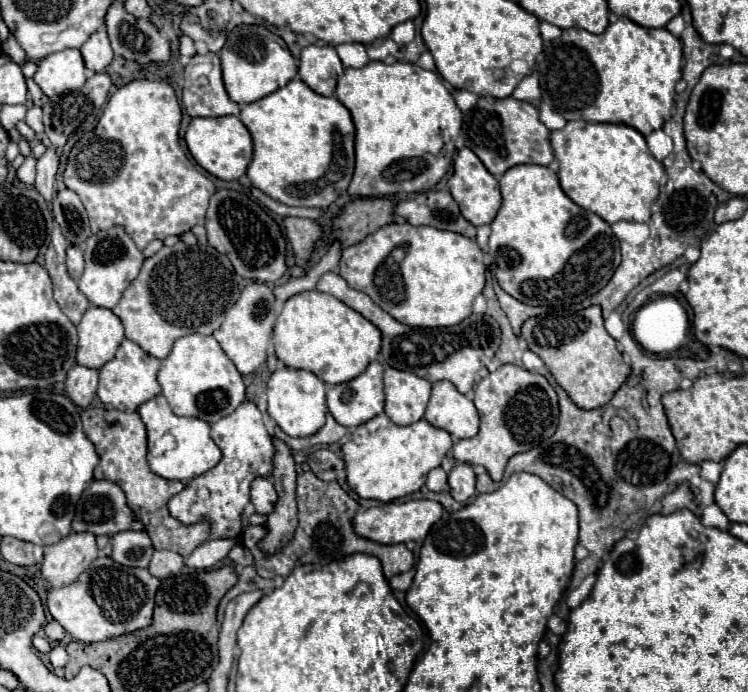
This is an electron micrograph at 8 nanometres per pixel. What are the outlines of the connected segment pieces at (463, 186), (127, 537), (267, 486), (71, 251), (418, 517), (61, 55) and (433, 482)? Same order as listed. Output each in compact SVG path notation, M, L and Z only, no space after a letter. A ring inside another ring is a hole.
M460 148L454 158L454 174L448 178L448 188L456 204L460 206L462 216L474 224L490 224L500 208L502 196L500 196L500 186L498 180L486 170L486 166L480 162L480 158L470 150L470 148Z
M120 532L112 540L112 560L122 564L122 566L132 566L132 568L148 568L150 558L152 558L152 542L146 532Z
M258 476L258 480L254 480L252 484L252 504L256 508L256 512L260 514L270 514L274 510L276 504L276 490L270 478Z
M68 246L66 266L68 266L68 274L70 274L74 280L78 280L78 278L82 276L84 256L82 256L82 248L80 248L80 246Z
M408 500L408 502L388 502L376 508L360 508L354 516L356 534L380 542L380 544L402 544L410 540L424 540L430 526L440 520L444 506L436 500Z
M68 48L46 56L38 64L34 82L42 88L46 96L82 88L82 84L86 82L86 68L82 54L76 48Z
M434 468L430 474L428 474L428 480L426 480L426 486L428 490L432 492L442 492L448 488L448 480L446 480L446 472L442 468Z

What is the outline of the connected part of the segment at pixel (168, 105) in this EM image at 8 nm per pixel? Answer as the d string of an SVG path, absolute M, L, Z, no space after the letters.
M134 80L110 96L98 126L76 142L64 170L64 184L82 198L92 232L120 224L136 246L144 250L154 238L164 240L172 234L180 236L192 226L204 224L208 200L216 192L216 186L180 148L180 122L182 108L174 88L166 82Z

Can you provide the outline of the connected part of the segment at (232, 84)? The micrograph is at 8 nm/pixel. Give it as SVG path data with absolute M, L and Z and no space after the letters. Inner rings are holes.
M236 26L232 32L228 32L228 40L222 48L220 58L226 92L238 104L256 102L286 86L298 74L296 62L284 40L264 26Z

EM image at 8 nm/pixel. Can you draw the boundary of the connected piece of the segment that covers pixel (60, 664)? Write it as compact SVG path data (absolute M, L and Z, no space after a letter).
M54 646L54 648L50 650L50 664L54 666L54 670L64 668L64 666L68 664L68 660L70 660L70 656L66 654L66 650L64 650L62 646Z

